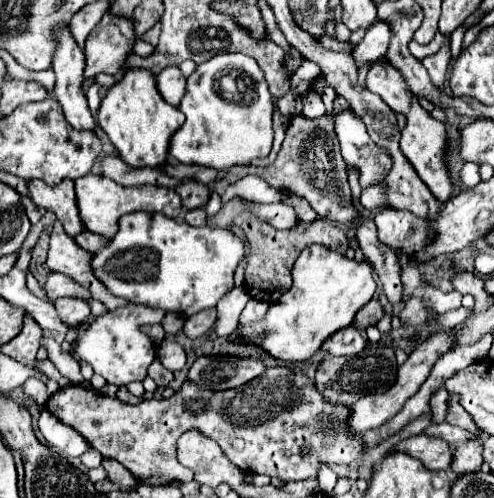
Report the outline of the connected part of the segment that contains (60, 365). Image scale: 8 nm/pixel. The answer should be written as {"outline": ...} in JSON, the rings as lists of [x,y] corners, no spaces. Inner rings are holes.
{"outline":[[[43,338],[41,344],[49,350],[51,362],[55,364],[55,368],[57,368],[65,378],[69,378],[71,382],[81,382],[81,380],[83,380],[81,370],[79,370],[79,362],[71,356],[71,352],[65,352],[55,340],[49,340],[49,338]]]}

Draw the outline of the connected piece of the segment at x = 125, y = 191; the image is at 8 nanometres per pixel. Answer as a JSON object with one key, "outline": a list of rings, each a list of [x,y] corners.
{"outline":[[[87,174],[83,178],[75,180],[75,192],[77,192],[77,206],[81,220],[87,230],[103,234],[111,238],[111,234],[117,234],[117,222],[123,214],[131,212],[163,212],[169,218],[177,218],[181,212],[181,198],[173,188],[159,188],[159,186],[119,186],[111,178],[105,178],[101,174]]]}

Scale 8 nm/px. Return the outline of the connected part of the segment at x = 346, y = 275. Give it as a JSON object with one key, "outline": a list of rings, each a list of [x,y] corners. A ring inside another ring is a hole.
{"outline":[[[317,244],[307,246],[299,254],[291,276],[293,286],[279,298],[279,302],[269,306],[265,318],[251,326],[241,326],[233,332],[233,338],[245,338],[259,344],[279,360],[303,362],[309,360],[333,332],[353,324],[357,310],[373,298],[377,284],[369,260],[357,262]]]}

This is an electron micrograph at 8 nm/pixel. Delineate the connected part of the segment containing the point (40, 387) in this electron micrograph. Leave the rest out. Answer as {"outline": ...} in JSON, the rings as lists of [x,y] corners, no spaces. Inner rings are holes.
{"outline":[[[27,378],[25,380],[25,384],[23,384],[23,388],[25,388],[25,394],[27,396],[31,396],[39,406],[41,406],[41,400],[45,398],[45,384],[43,382],[39,382],[37,378]]]}

